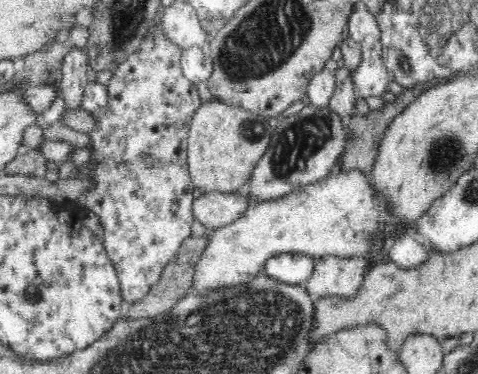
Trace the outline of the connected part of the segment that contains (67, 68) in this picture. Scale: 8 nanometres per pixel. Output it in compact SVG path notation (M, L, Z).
M72 47L62 64L62 80L58 85L61 95L64 98L66 108L80 108L79 101L88 84L89 54L84 47Z

